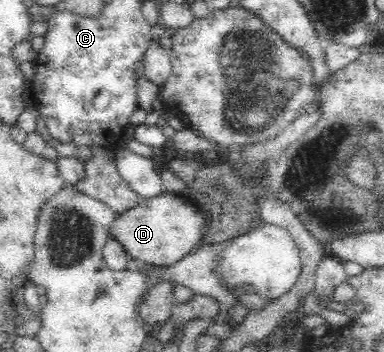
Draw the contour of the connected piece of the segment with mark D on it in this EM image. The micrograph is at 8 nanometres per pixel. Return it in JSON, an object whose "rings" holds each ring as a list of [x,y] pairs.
{"rings":[[[164,190],[158,196],[142,199],[139,206],[118,215],[110,227],[110,235],[122,243],[129,257],[135,258],[140,264],[167,267],[196,248],[210,222],[208,216],[186,194]]]}

